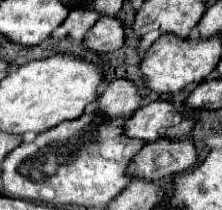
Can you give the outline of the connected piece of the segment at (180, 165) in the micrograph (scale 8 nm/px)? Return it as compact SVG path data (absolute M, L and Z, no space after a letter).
M161 138L157 142L147 144L137 154L133 166L129 166L129 172L145 180L173 178L177 174L187 172L191 166L197 164L197 160L199 160L199 150L191 138L183 140Z

